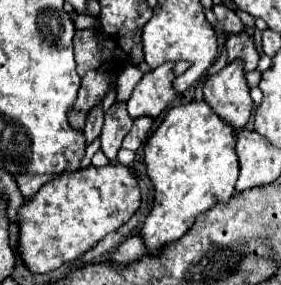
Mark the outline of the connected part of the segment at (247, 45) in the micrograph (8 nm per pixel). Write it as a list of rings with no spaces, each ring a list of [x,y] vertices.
[[[245,30],[239,34],[229,34],[227,40],[227,52],[229,52],[229,62],[235,58],[241,58],[245,62],[245,70],[255,70],[259,64],[259,52],[255,46],[253,36],[249,36]]]

